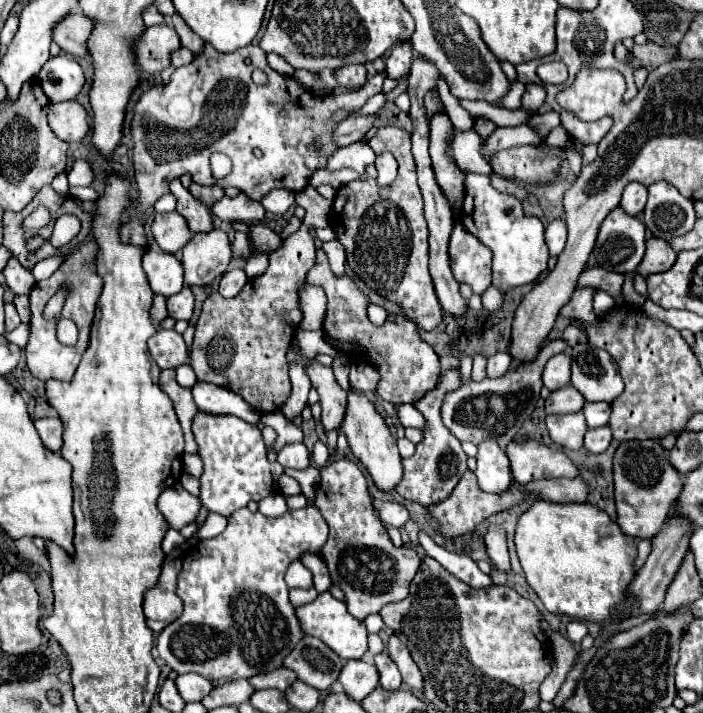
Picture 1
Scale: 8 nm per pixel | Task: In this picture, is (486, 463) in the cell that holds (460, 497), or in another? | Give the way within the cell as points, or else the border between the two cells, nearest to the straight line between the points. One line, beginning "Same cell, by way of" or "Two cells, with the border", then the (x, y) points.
Two cells, with the border (474, 472), (475, 476), (477, 477), (479, 486), (489, 494), (502, 494), (503, 492), (506, 492), (508, 489), (510, 489)

